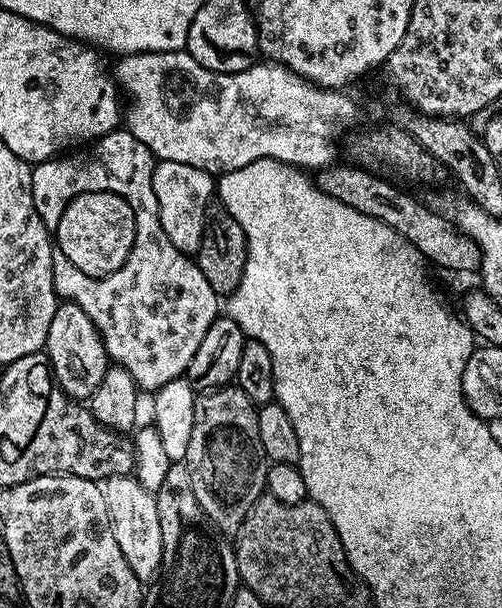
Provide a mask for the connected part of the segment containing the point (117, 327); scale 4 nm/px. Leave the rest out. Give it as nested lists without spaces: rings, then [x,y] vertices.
[[[118,129],[76,153],[45,159],[33,167],[35,209],[47,228],[53,229],[59,225],[59,219],[68,203],[83,193],[115,193],[125,198],[134,210],[135,241],[126,263],[117,272],[102,279],[83,277],[76,279],[77,281],[60,282],[59,295],[62,300],[77,303],[79,309],[89,314],[95,329],[101,335],[110,360],[116,366],[127,369],[127,373],[131,373],[131,377],[137,382],[138,388],[142,392],[149,391],[148,393],[155,393],[163,385],[182,378],[188,372],[191,357],[195,357],[203,337],[207,337],[207,329],[211,329],[211,325],[219,318],[219,297],[215,289],[211,289],[207,277],[203,277],[203,269],[199,269],[196,258],[175,249],[167,233],[163,233],[153,192],[154,166],[155,157],[151,149],[147,149],[147,145],[143,145],[143,141],[139,141],[139,137],[135,137],[128,129]]]

